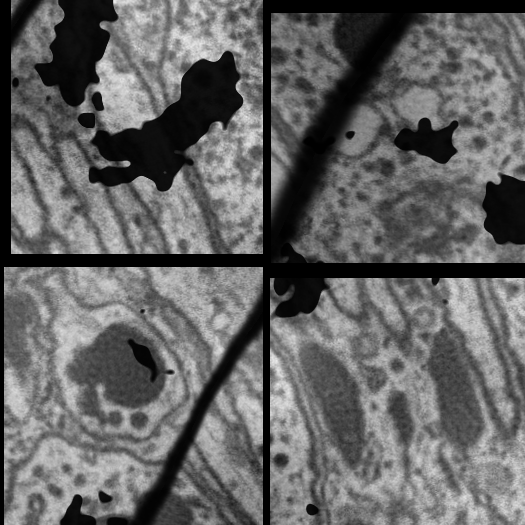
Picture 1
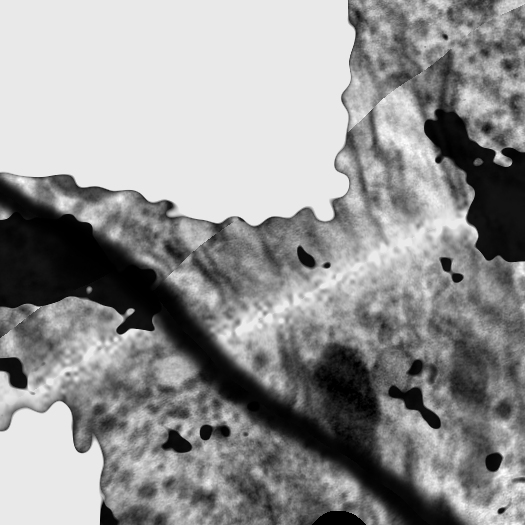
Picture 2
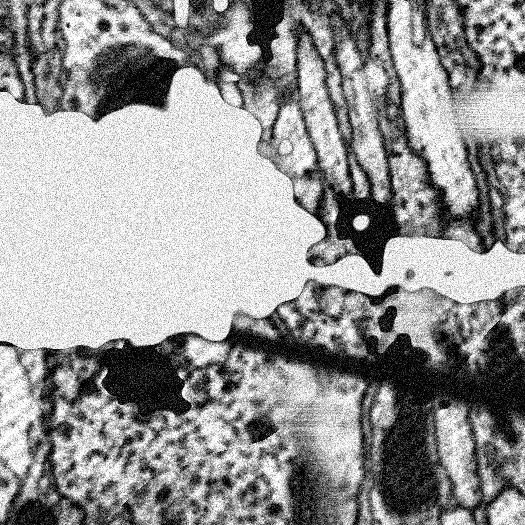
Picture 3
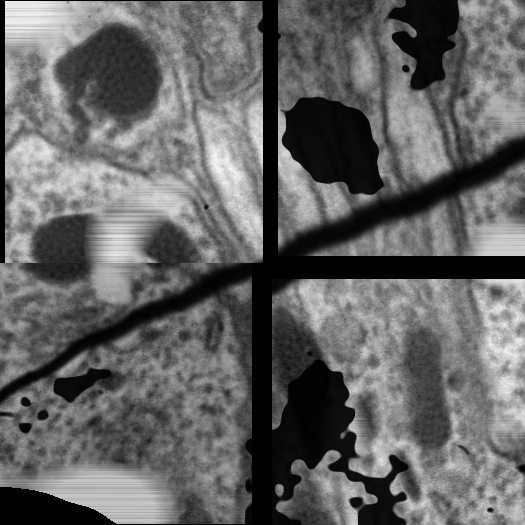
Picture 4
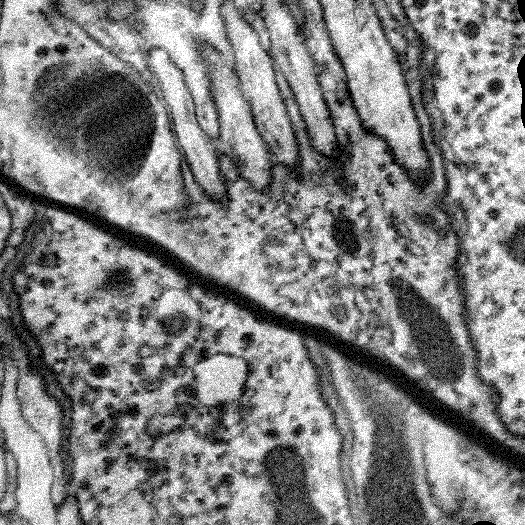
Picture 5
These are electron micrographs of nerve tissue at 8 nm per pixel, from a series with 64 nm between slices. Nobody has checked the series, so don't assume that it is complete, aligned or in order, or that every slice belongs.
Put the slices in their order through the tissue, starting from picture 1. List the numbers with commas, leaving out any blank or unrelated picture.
1, 4, 2, 3, 5

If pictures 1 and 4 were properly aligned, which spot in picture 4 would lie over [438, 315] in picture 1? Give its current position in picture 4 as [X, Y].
[419, 314]

